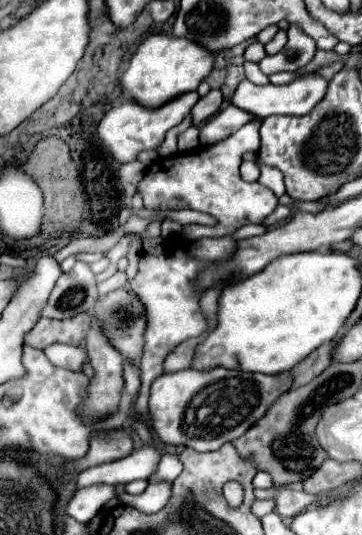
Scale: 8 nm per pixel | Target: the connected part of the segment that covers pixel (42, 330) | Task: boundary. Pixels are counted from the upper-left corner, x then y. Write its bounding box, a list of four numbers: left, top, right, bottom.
[24,313,92,349]

